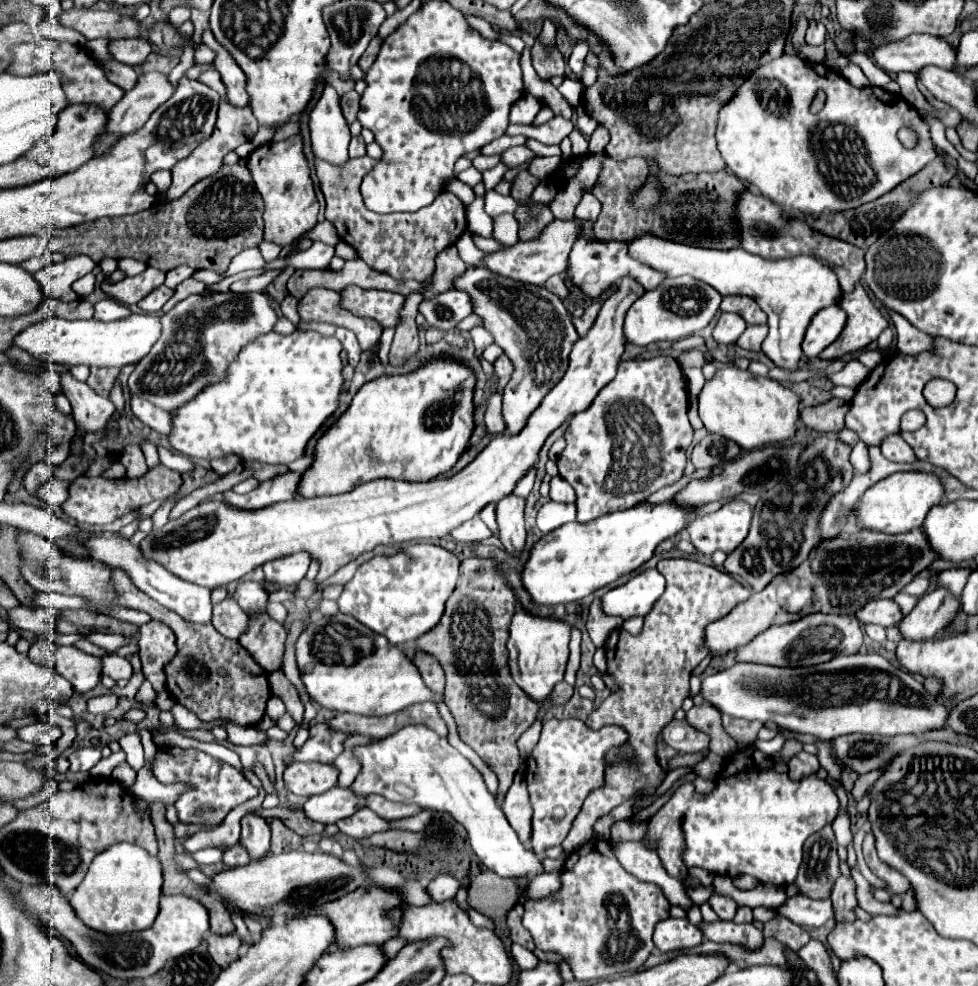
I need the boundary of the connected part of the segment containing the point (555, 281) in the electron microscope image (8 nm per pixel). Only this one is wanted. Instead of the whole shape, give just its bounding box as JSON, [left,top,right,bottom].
[544,276,568,298]

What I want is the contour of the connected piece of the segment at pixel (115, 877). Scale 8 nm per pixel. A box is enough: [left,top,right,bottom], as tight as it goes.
[70,842,162,934]

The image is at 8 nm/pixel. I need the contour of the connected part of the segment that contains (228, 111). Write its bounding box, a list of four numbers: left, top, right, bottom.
[160,102,258,200]

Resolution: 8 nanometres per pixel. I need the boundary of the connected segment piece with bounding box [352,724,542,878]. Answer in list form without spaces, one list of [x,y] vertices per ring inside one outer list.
[[[422,724],[406,726],[378,742],[354,748],[354,756],[360,762],[360,774],[352,784],[354,792],[364,796],[380,794],[392,802],[418,804],[420,808],[434,812],[450,812],[468,830],[476,856],[498,876],[532,878],[542,874],[540,858],[518,840],[500,804],[486,790],[482,774],[456,748],[452,748],[446,738],[436,736],[436,732]]]

